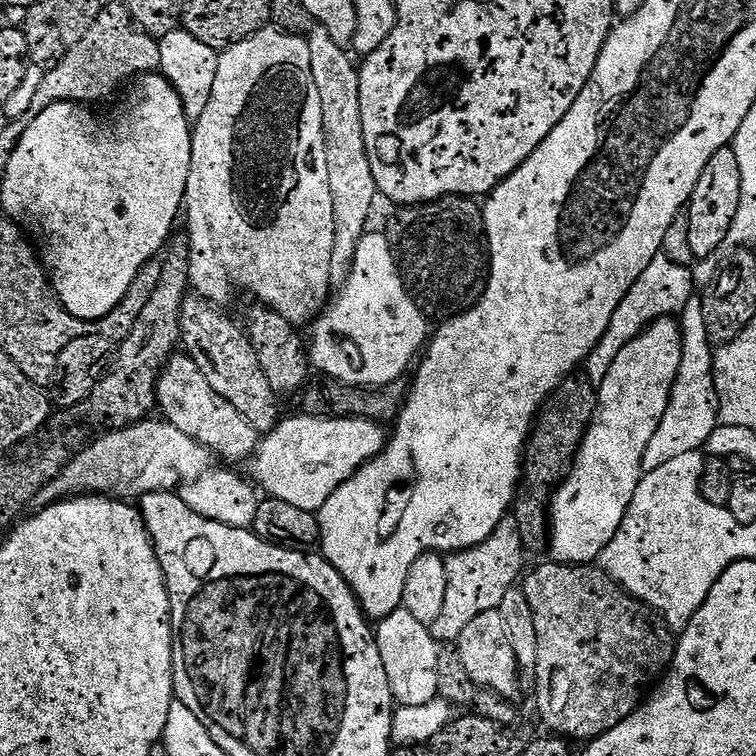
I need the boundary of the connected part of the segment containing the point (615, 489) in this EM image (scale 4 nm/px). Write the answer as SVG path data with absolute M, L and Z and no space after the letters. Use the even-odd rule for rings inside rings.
M672 318L653 319L644 332L638 334L638 338L622 346L618 358L614 358L610 370L606 370L606 378L598 385L596 413L592 425L578 450L572 471L552 497L550 552L551 555L556 555L553 557L561 564L592 564L599 561L602 550L610 546L610 538L618 534L618 526L622 526L626 510L630 510L630 502L638 490L644 472L642 458L646 454L646 446L650 446L650 438L654 438L666 414L672 387L680 373L680 365L686 360L684 336L674 321Z

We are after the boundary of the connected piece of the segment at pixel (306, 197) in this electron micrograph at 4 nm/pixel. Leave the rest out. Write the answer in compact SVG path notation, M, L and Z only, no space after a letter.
M265 26L235 46L218 55L217 49L198 42L194 34L177 30L159 37L161 66L159 71L178 90L182 106L193 125L190 176L186 182L183 211L188 212L188 253L190 254L190 285L195 295L211 300L213 305L228 306L236 288L245 288L266 308L272 308L291 324L308 326L324 311L333 291L330 282L330 254L334 250L334 201L330 199L330 178L327 176L325 132L322 130L322 101L311 73L310 48L303 36L290 35L275 26Z

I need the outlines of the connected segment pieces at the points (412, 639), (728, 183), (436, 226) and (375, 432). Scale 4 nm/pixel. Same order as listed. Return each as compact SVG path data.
M400 607L375 625L378 650L382 654L382 666L386 666L386 678L390 678L390 690L397 705L426 706L426 702L439 697L439 656L442 648L432 636L427 624L418 622L410 610Z
M729 146L718 150L718 154L706 162L706 170L702 170L702 178L698 178L698 186L694 186L694 194L688 199L686 215L690 224L690 247L697 261L711 260L717 255L716 251L724 248L726 234L730 234L741 199L742 169L738 166L738 154Z
M443 196L442 199L431 200L428 204L400 206L395 211L396 217L386 227L386 235L396 259L396 269L418 310L432 322L453 320L463 312L470 311L484 297L490 275L483 207L475 199L466 196Z
M297 414L289 420L288 417L281 419L276 428L257 443L256 454L250 461L251 479L261 489L264 487L271 499L290 502L290 506L298 506L298 510L319 513L320 508L326 506L326 498L330 498L338 486L346 483L363 464L369 464L383 450L386 443L384 430L381 425L358 418L322 418Z

